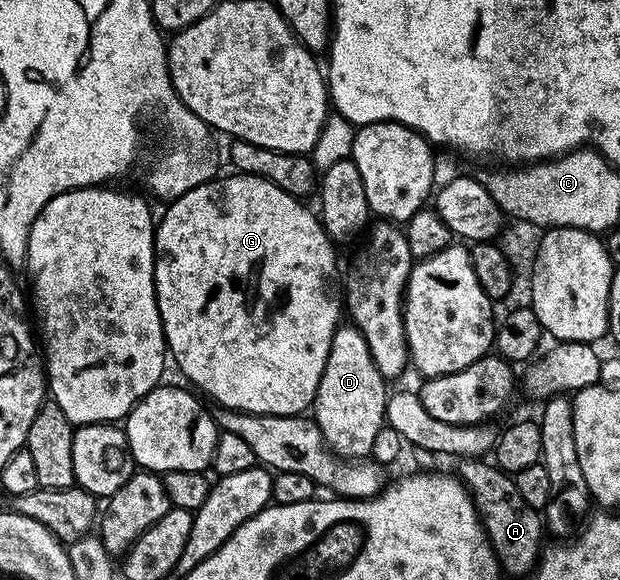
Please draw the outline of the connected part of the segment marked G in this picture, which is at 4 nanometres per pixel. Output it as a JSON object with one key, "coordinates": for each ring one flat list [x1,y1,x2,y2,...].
{"coordinates":[[234,175,235,177,227,177,223,182,220,180,214,187,216,189,208,188,206,190,207,197,203,197,204,190,202,188,189,191,185,195,178,197,176,201,170,202,166,206,167,214,162,218,158,218,155,227,155,298,157,299,157,307,159,308,159,317,163,321,163,336,165,338,166,348,175,356,175,361,179,364,179,369,196,385,196,390,204,389,209,396,216,402,216,406,224,409,236,409,242,413,264,413,265,415,299,415,304,411,312,408,315,400,315,392,321,383,321,375,325,371,325,363,329,359,329,351,331,350,331,340,335,334,336,329,340,328,341,320,339,321,339,313,341,317,341,301,331,294,331,276,335,273,335,249,331,246,331,241,327,238,327,233,323,230,323,225,306,209,304,202,300,198,289,195,285,191,281,191,281,187,277,187,271,181,266,181,260,177,248,177,246,175]]}

